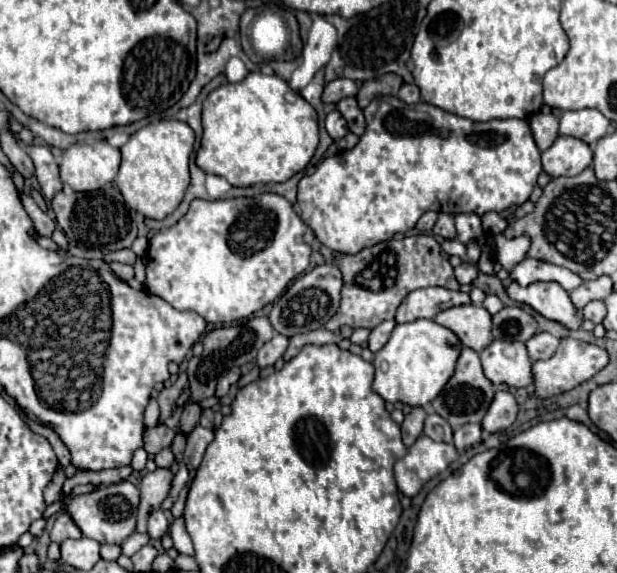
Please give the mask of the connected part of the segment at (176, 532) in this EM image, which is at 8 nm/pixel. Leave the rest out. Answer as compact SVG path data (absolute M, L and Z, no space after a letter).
M178 518L172 522L170 526L170 536L174 540L174 548L178 550L178 554L186 554L186 556L194 556L194 548L192 548L192 540L184 528L184 520Z

